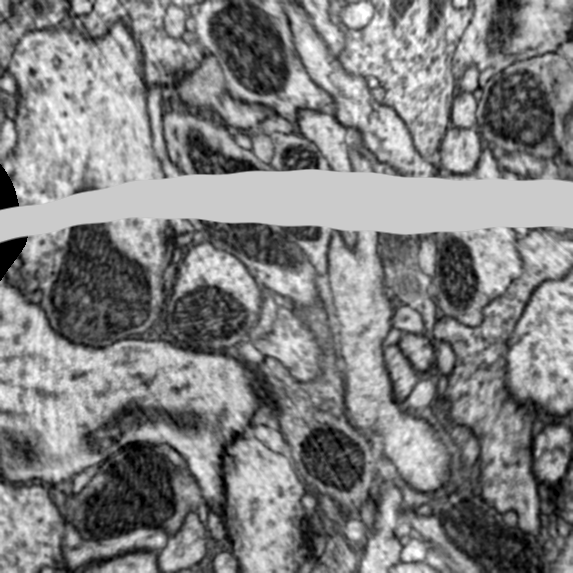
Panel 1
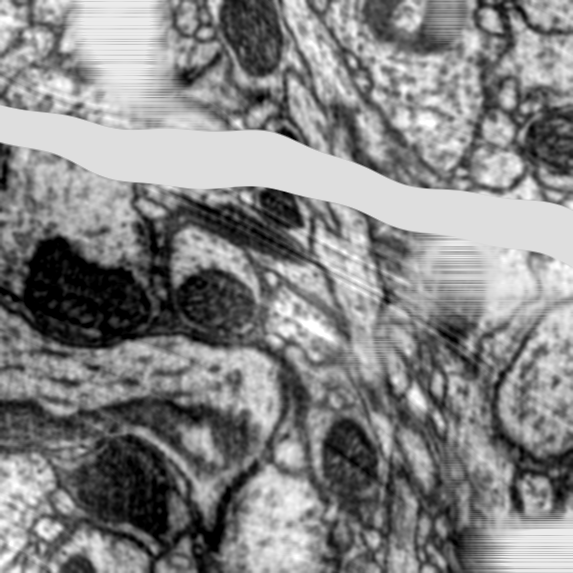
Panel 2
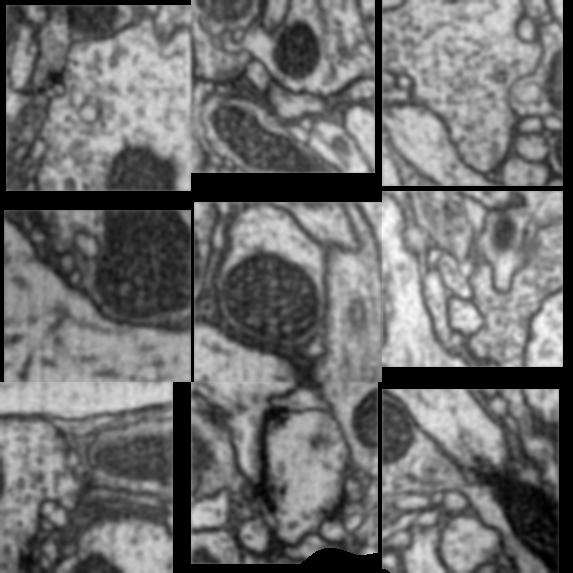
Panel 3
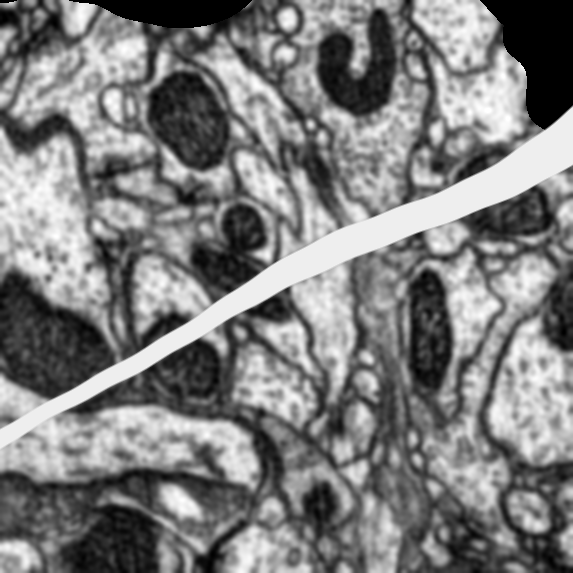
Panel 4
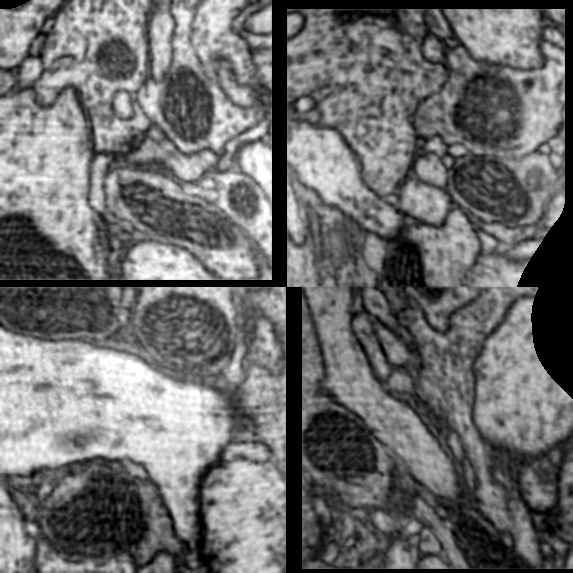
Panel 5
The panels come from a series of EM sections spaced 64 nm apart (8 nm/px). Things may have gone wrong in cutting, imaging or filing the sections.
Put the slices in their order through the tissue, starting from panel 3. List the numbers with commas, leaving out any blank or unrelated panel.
3, 5, 1, 2, 4

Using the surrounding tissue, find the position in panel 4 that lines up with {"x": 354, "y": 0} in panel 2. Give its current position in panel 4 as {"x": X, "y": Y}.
{"x": 309, "y": 61}

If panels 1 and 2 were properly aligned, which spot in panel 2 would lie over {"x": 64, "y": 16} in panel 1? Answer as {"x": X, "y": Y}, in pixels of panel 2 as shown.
{"x": 56, "y": 50}

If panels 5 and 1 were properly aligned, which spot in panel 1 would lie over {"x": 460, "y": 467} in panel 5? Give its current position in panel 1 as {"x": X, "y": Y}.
{"x": 469, "y": 457}

